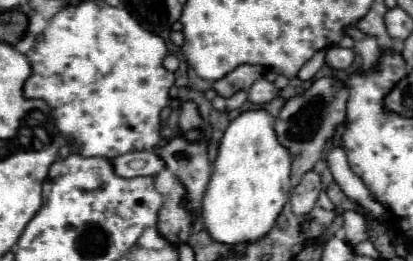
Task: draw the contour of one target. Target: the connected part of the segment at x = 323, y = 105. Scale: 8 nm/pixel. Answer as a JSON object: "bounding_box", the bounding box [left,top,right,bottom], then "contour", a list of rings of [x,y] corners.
{"bounding_box":[274,77,348,187],"contour":[[[330,77],[316,79],[308,91],[304,91],[298,97],[292,97],[286,101],[284,109],[276,117],[274,131],[278,135],[278,141],[282,147],[290,151],[292,157],[292,185],[296,187],[300,183],[300,177],[314,167],[314,163],[320,159],[326,141],[334,135],[336,127],[344,123],[346,117],[346,99],[348,89],[342,85],[336,85]]]}

